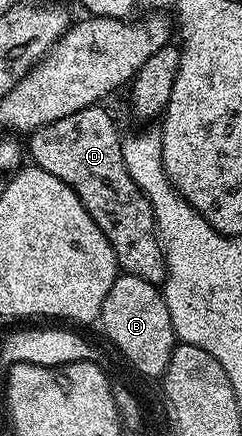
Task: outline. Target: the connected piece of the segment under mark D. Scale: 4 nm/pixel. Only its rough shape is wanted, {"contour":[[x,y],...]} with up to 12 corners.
{"contour":[[104,108],[29,132],[125,274],[165,284],[154,210]]}

